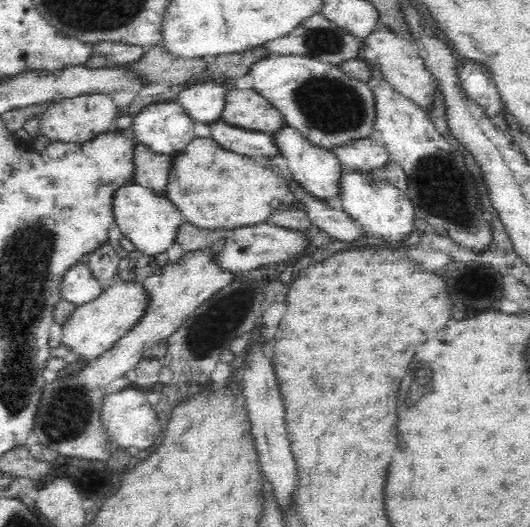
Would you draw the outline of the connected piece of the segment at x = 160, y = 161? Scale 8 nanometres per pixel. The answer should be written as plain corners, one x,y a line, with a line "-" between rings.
144,144
135,146
133,182
163,194
173,165
172,155
154,153

